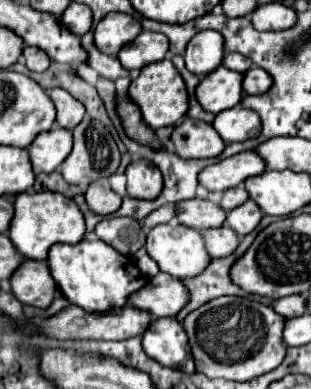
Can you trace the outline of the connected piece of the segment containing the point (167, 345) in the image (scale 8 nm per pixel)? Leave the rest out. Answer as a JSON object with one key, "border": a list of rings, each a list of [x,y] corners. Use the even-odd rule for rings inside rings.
{"border":[[[157,318],[141,336],[143,350],[163,366],[195,372],[183,326],[175,318]]]}

